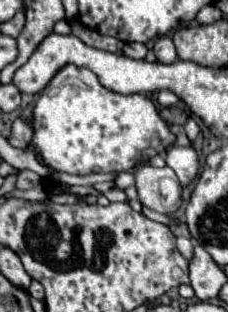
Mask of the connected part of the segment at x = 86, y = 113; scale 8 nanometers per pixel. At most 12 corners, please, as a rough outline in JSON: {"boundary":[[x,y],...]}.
{"boundary":[[66,64],[32,148],[68,174],[132,172],[170,126],[144,94]]}

